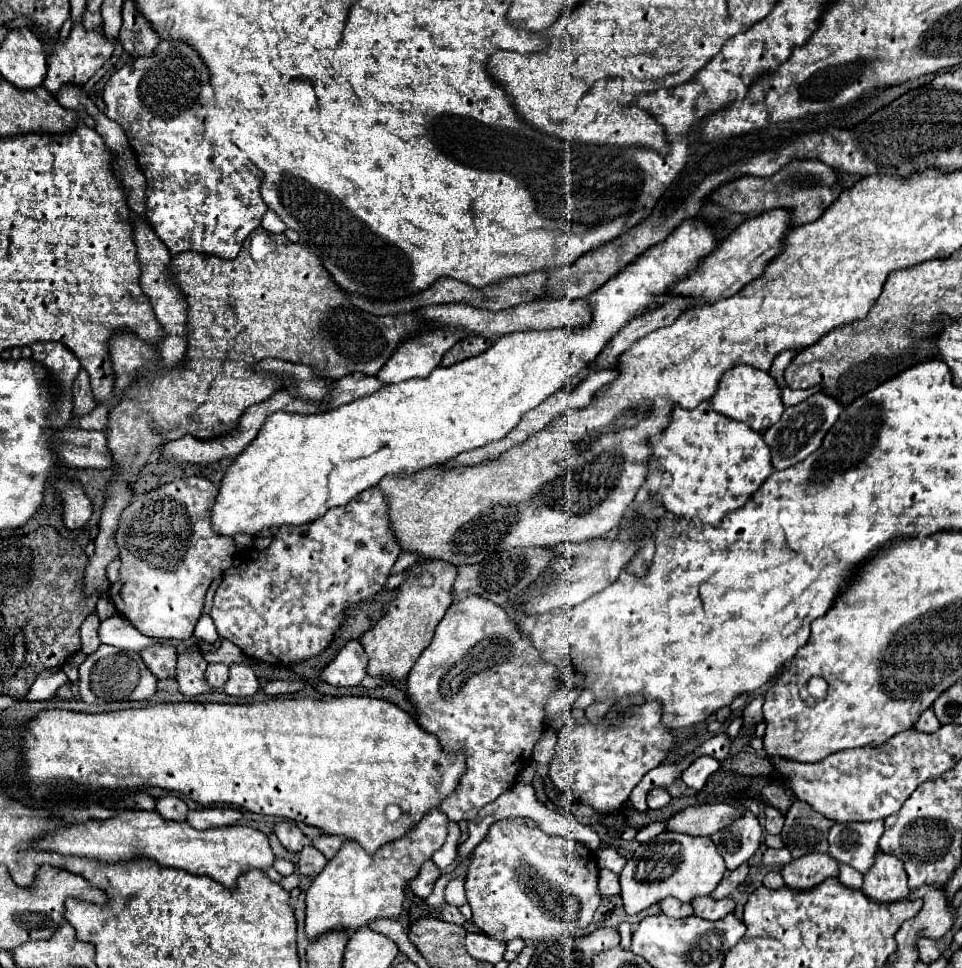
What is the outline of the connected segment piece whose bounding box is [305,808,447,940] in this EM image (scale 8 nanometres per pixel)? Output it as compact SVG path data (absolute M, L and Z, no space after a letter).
M433 808L429 810L403 838L381 846L375 854L367 854L359 842L345 840L341 852L335 854L325 870L313 880L307 890L307 920L305 932L309 940L333 928L361 928L373 918L397 918L403 912L405 890L417 878L421 864L431 860L433 852L443 846L447 838L447 816Z

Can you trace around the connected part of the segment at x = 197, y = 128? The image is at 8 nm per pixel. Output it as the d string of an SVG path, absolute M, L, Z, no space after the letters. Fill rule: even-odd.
M161 40L151 56L131 60L111 74L103 92L103 100L107 104L107 118L121 124L137 156L139 168L145 174L145 214L171 254L191 250L231 260L239 254L245 238L261 226L261 218L267 212L267 206L259 194L259 184L263 180L261 170L259 176L251 172L251 168L257 166L253 166L247 154L233 144L213 146L203 140L203 120L207 116L203 100L211 90L207 78L209 74L205 64L189 46L175 46L167 40Z

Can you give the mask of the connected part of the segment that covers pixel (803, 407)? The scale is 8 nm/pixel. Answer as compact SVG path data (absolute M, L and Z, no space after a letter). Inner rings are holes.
M817 392L813 396L809 396L807 400L785 408L783 416L779 422L775 422L765 434L765 444L771 448L771 462L775 470L785 470L801 460L805 460L809 454L813 454L819 446L821 440L825 438L827 430L837 422L839 414L843 412L843 404L833 398L827 392Z

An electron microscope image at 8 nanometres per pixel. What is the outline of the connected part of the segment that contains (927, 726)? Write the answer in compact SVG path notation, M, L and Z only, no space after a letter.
M928 708L921 714L914 728L923 733L933 733L935 730L939 730L939 726L941 726L941 724L939 724L939 720L935 718L932 708Z

